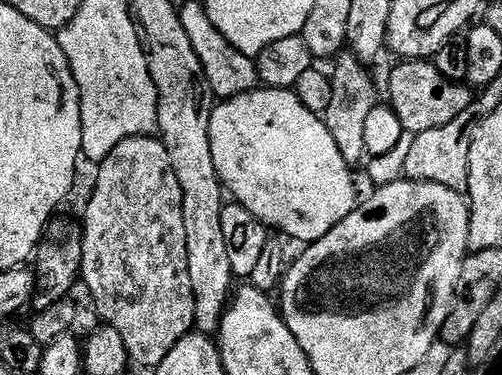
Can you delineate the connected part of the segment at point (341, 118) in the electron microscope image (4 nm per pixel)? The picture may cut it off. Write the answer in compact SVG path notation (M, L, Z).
M351 52L337 54L334 65L336 67L330 70L330 108L326 108L322 117L330 136L334 136L334 144L338 144L338 152L342 152L349 166L356 168L359 167L360 158L363 159L366 155L366 120L378 105L375 81L372 79L373 71Z

